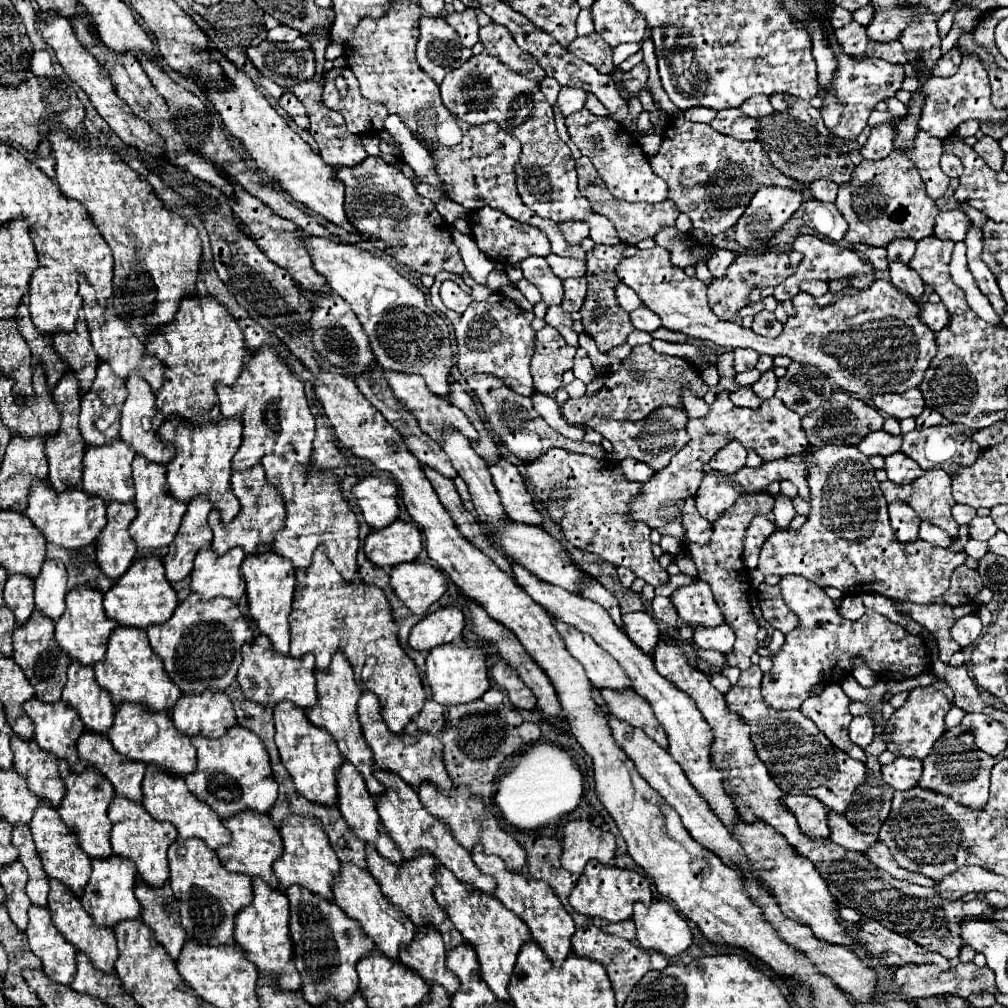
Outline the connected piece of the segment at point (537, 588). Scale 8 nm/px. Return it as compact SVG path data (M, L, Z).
M513 562L513 572L517 574L517 584L537 602L541 604L549 614L561 618L563 622L575 626L577 630L589 634L603 650L607 650L617 662L619 666L625 670L627 678L633 682L633 690L645 698L653 712L655 712L655 718L659 720L659 724L663 726L663 730L667 732L667 742L669 742L669 754L681 764L681 768L685 770L689 782L695 786L695 790L709 802L711 810L717 814L717 818L731 830L731 824L733 820L739 816L737 810L735 810L735 804L733 800L729 798L729 792L723 788L723 780L725 776L711 764L711 754L709 754L709 748L711 748L711 730L705 722L705 718L701 716L697 704L693 702L693 698L689 698L687 694L683 694L681 690L677 690L677 686L673 686L667 678L663 678L655 664L653 664L653 658L649 654L645 654L641 648L633 646L633 642L629 642L627 634L615 626L607 614L605 608L601 608L597 602L591 602L591 600L585 600L581 598L579 594L573 594L565 588L557 588L553 584L547 584L547 582L541 582L539 578L533 578L533 574L527 574L525 568L517 566Z

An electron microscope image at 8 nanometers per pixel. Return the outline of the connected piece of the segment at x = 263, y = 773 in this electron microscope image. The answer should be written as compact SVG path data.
M235 726L233 730L229 730L229 734L225 734L225 738L217 738L213 742L205 742L203 738L191 738L191 744L197 748L197 770L193 774L189 774L189 778L185 778L185 782L197 800L209 804L211 810L217 812L217 816L221 820L227 820L243 810L251 810L251 812L259 812L259 814L271 812L271 808L277 802L277 782L275 782L271 766L269 766L269 754L267 754L263 742L259 740L259 736L255 736L253 732L249 732L241 726Z

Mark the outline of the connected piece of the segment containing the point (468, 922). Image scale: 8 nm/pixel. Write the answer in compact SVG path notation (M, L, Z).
M441 864L437 868L437 888L433 888L433 894L437 904L449 914L449 920L461 932L465 942L473 946L481 966L481 978L485 980L489 990L501 1002L509 1002L507 986L521 946L531 940L529 928L521 922L521 918L509 914L509 910L505 910L505 906L501 906L495 896L489 898L487 894L477 894L473 886L465 886L463 882L453 878L453 872L445 870Z

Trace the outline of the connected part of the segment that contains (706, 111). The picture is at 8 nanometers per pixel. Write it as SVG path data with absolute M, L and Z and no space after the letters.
M697 106L697 108L685 110L685 118L689 118L691 122L705 122L705 124L709 124L715 116L717 116L717 110L713 110L713 108Z

